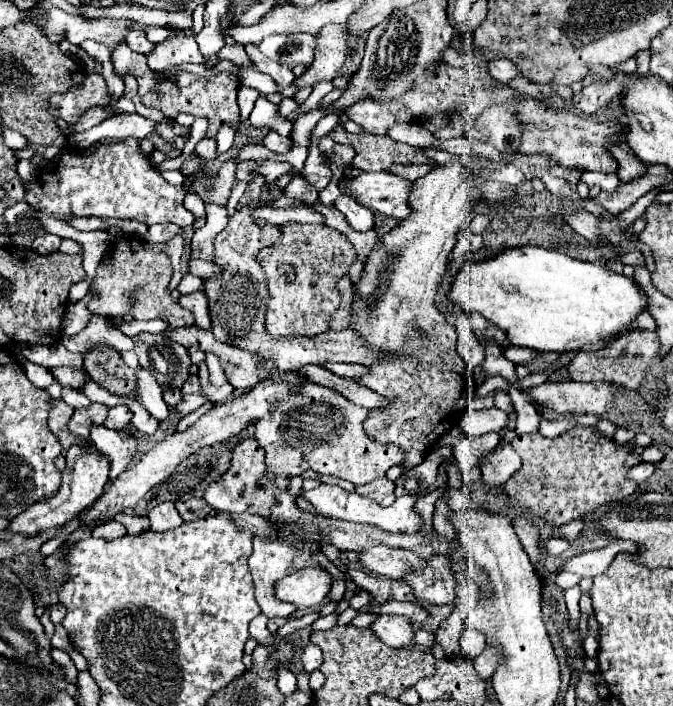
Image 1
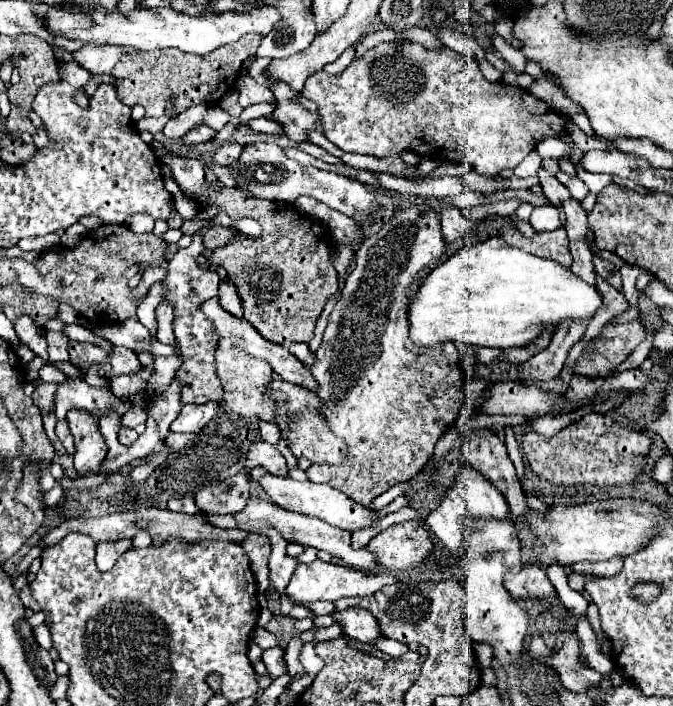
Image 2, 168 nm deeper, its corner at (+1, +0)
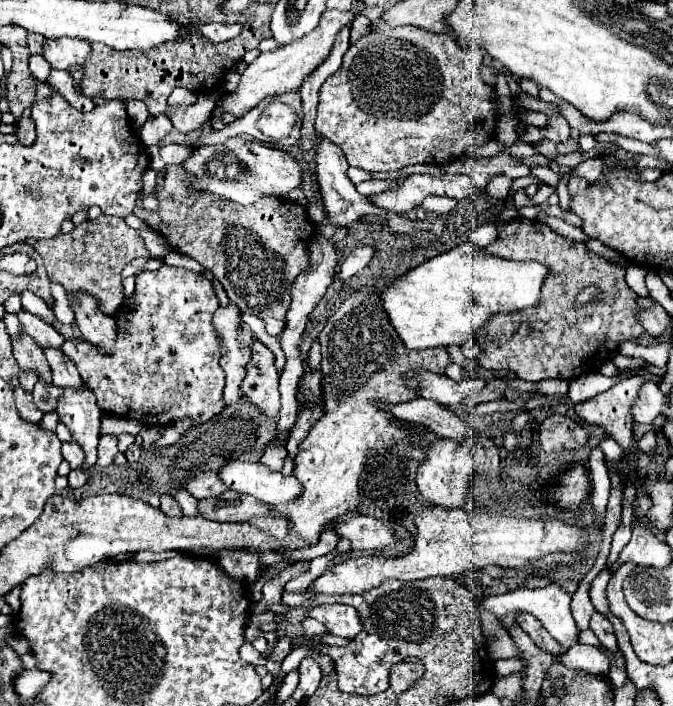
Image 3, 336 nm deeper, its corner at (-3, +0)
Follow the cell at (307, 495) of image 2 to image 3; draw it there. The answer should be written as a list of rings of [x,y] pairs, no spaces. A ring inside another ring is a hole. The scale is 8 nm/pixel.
[[[228,462],[218,476],[224,484],[240,494],[252,494],[268,504],[296,502],[302,496],[302,484],[294,476],[282,476],[280,472],[270,472],[260,462]]]

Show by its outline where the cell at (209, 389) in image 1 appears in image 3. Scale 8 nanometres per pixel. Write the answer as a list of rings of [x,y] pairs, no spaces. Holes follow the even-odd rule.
[[[162,264],[158,270],[144,270],[136,276],[136,310],[130,312],[130,326],[122,334],[118,332],[118,342],[112,354],[98,350],[86,340],[68,340],[62,344],[62,352],[70,354],[70,360],[76,364],[86,386],[96,394],[98,406],[102,412],[114,412],[120,418],[132,418],[146,426],[154,424],[172,424],[190,416],[196,424],[208,422],[214,414],[224,408],[222,390],[224,374],[220,368],[222,342],[214,334],[212,316],[218,310],[218,296],[208,278],[198,272]]]

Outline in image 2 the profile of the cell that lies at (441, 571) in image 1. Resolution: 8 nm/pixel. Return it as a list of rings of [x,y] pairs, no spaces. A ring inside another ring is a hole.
[[[408,520],[382,530],[366,548],[378,558],[378,564],[390,570],[410,570],[428,558],[432,540],[418,520]]]

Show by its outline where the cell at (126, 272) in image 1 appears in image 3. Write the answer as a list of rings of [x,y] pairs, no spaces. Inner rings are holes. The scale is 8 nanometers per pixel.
[[[98,216],[96,220],[86,220],[70,234],[58,234],[50,240],[38,240],[34,246],[44,260],[50,282],[64,286],[68,294],[70,308],[74,308],[76,292],[86,292],[98,298],[98,310],[116,316],[124,302],[124,286],[120,278],[120,268],[124,268],[134,258],[148,258],[150,252],[144,246],[144,238],[138,230],[130,228],[124,218],[118,216]]]

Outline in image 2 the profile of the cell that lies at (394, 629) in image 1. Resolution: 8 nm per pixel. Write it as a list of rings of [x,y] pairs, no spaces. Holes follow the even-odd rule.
[[[362,608],[334,610],[332,616],[348,638],[354,638],[360,642],[374,642],[382,638],[382,634],[378,634],[378,622],[374,622],[374,616]]]

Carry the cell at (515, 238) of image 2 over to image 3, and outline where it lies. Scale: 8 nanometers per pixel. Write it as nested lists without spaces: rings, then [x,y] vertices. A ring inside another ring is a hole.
[[[514,218],[498,228],[498,238],[488,244],[486,250],[506,260],[530,258],[542,262],[550,266],[556,276],[548,278],[544,284],[542,300],[536,308],[498,314],[484,326],[488,334],[476,338],[482,346],[482,354],[476,358],[480,366],[488,370],[512,370],[518,378],[534,382],[544,378],[572,380],[580,374],[598,370],[624,342],[638,344],[644,330],[636,318],[636,294],[626,286],[624,270],[588,252],[584,242],[576,244],[570,238],[562,238],[538,220]],[[588,284],[600,288],[602,300],[598,304],[578,306],[576,294]],[[600,332],[604,332],[604,338],[600,338]]]

